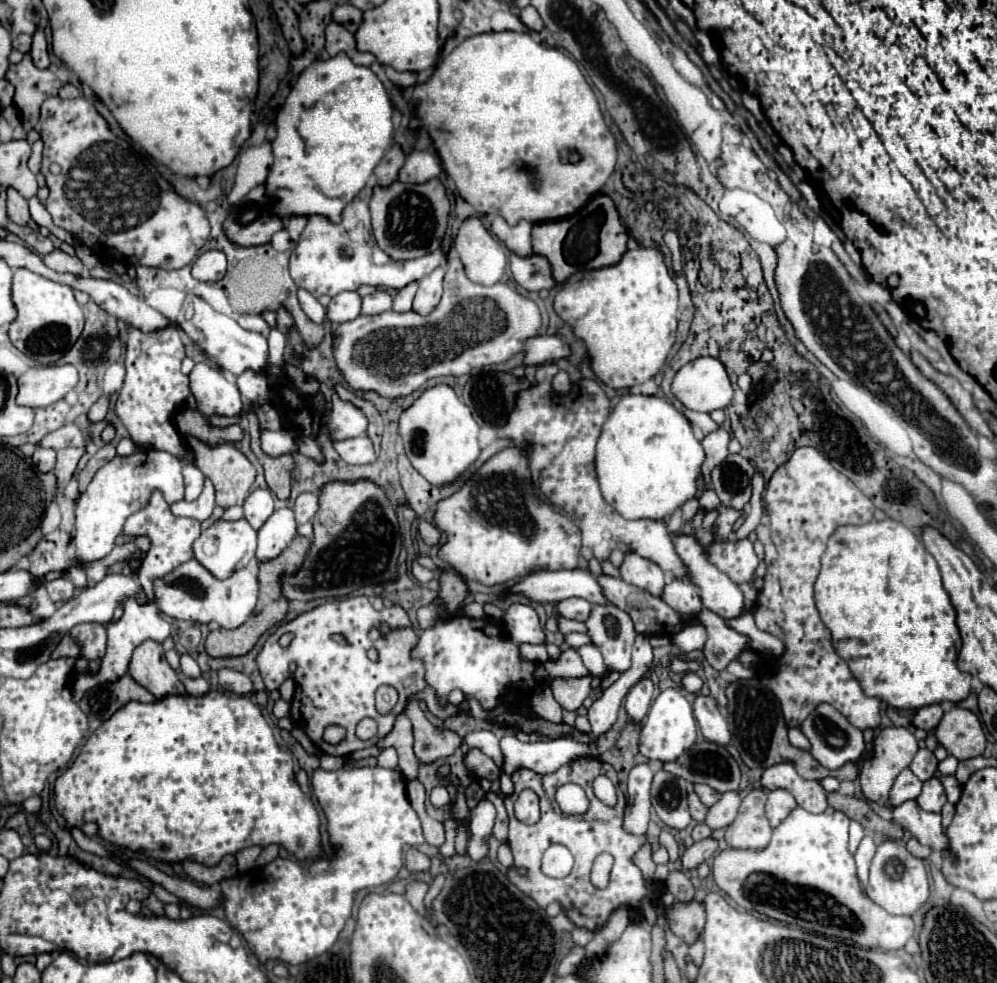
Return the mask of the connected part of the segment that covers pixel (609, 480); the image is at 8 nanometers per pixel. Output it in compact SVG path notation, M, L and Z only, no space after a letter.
M625 395L619 399L609 419L603 425L597 443L597 477L603 499L617 509L625 519L653 519L663 521L681 509L689 499L697 495L697 481L705 451L701 441L693 435L689 421L659 395Z

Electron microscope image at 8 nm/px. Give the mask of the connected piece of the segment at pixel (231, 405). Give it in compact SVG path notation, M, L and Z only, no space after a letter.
M197 363L189 373L191 393L197 401L197 409L205 415L225 415L237 417L243 409L241 393L237 385L229 383L217 367L207 363Z

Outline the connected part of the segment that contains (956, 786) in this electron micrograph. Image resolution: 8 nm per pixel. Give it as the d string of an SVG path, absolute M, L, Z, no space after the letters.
M947 775L941 779L943 787L945 787L945 793L947 793L947 801L949 803L955 803L961 795L961 783L955 779L955 775Z

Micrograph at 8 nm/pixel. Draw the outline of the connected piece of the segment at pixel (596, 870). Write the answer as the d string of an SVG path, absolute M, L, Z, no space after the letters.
M601 853L595 863L593 863L593 869L591 869L591 881L593 885L597 885L599 889L603 889L609 881L609 871L613 867L613 857L609 853Z

